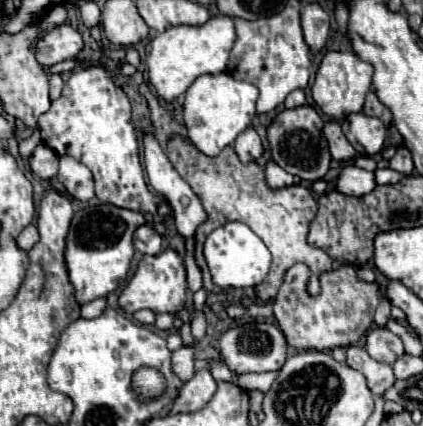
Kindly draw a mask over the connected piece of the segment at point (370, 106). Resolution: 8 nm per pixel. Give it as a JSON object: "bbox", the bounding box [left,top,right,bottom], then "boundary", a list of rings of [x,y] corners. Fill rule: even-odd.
{"bbox":[364,92,392,126],"boundary":[[[368,92],[368,96],[366,96],[366,102],[364,102],[364,114],[366,114],[366,116],[376,116],[376,118],[380,118],[386,126],[390,126],[392,114],[388,112],[388,108],[384,108],[384,104],[380,104],[380,100],[376,98],[374,92]]]}

